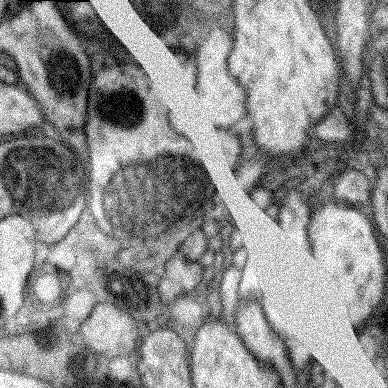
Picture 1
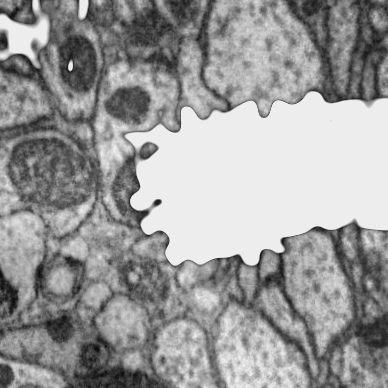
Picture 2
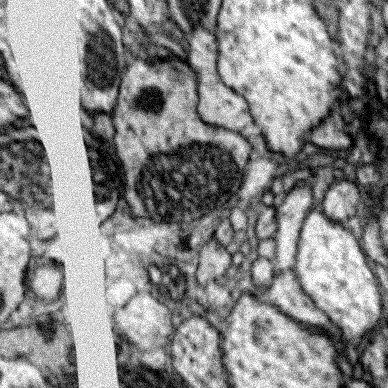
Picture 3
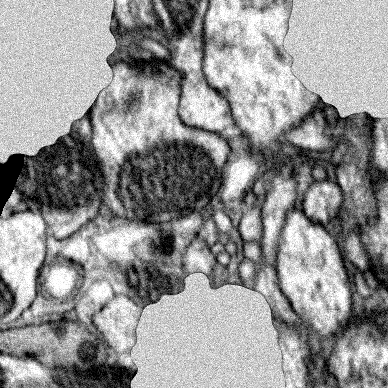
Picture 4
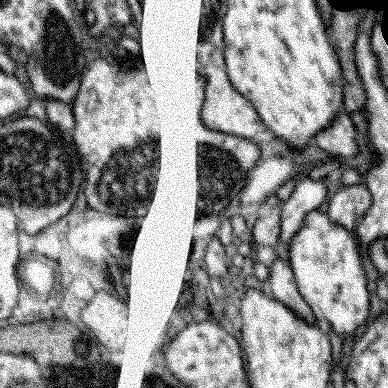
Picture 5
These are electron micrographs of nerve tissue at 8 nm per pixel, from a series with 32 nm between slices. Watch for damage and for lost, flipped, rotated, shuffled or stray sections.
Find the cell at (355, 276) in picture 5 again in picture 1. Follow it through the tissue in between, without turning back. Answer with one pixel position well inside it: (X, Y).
(348, 260)

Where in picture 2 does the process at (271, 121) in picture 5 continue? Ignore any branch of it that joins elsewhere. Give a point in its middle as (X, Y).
(264, 60)

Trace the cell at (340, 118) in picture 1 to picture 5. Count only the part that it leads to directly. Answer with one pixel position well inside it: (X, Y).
(340, 141)

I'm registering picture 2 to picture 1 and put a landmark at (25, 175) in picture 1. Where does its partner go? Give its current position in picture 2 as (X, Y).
(33, 170)

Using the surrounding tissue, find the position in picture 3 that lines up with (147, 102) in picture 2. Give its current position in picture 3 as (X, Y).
(166, 100)

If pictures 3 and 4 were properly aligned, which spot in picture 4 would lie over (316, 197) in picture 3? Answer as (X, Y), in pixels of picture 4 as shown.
(297, 199)

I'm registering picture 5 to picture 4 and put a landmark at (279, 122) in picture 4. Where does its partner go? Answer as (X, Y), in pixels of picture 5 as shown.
(310, 128)

